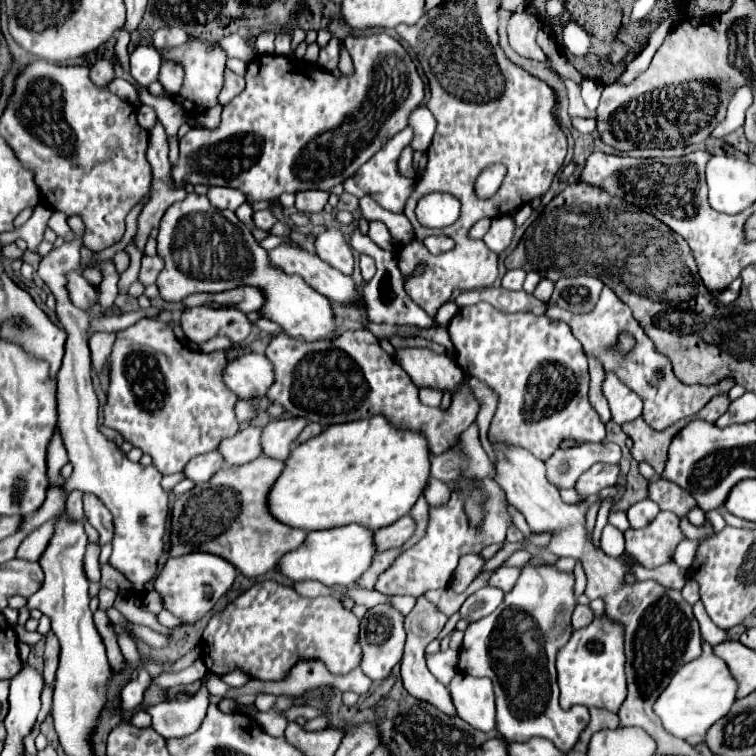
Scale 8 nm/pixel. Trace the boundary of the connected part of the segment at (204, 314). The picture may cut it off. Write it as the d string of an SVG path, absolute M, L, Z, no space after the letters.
M226 306L186 308L182 312L180 324L186 338L194 344L202 344L214 336L226 336L234 346L238 346L252 332L252 324L248 316L238 308L226 308Z

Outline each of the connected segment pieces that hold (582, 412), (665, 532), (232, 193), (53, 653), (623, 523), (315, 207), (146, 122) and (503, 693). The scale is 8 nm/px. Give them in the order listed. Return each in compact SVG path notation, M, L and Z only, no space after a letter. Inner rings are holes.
M480 302L470 308L458 308L448 324L448 334L456 350L456 364L462 368L464 376L478 378L498 396L496 414L490 422L490 440L494 444L526 448L536 458L546 460L546 456L560 448L560 442L564 440L576 440L580 444L604 440L604 422L588 400L588 360L582 344L572 336L566 322L526 312L506 314L492 304Z
M660 512L654 522L642 530L630 528L626 536L626 552L634 556L644 568L658 568L672 560L680 540L684 540L678 516L674 512Z
M210 186L208 190L208 200L212 206L224 210L236 210L238 206L242 206L246 202L246 196L242 192L238 192L236 188L222 188L222 186Z
M54 632L46 636L46 652L44 652L44 682L50 684L56 678L58 670L58 656L60 656L60 644Z
M614 510L614 512L610 512L610 518L608 518L608 522L610 524L614 524L620 532L626 532L628 528L630 528L630 524L628 524L628 518L626 518L626 512L618 512L618 510Z
M304 190L296 194L296 208L298 212L320 212L328 202L328 192L322 190Z
M142 104L142 106L138 108L138 124L142 124L142 128L146 128L146 130L152 130L156 122L158 122L158 116L156 116L154 108Z
M524 564L522 566L522 574L518 576L514 588L510 592L504 594L504 600L502 604L488 616L484 616L482 620L478 622L472 622L466 632L464 632L464 644L460 648L460 672L468 674L468 676L486 676L492 680L494 684L494 694L496 694L496 730L500 732L502 738L506 738L508 742L526 742L526 740L532 740L532 738L546 738L550 742L554 742L562 752L570 752L570 748L574 748L574 744L578 742L582 730L588 726L590 722L590 712L586 706L572 706L570 710L562 710L560 704L558 704L558 680L556 680L556 654L558 650L568 642L568 638L572 636L572 624L570 624L570 618L572 618L572 612L574 612L574 606L576 606L576 598L574 598L574 574L572 572L564 572L564 570L558 570L550 564L540 564L540 566L534 566L534 564Z

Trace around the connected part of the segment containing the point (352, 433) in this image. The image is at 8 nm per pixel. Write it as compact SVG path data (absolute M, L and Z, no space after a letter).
M374 414L372 418L332 424L294 448L270 492L270 510L284 524L308 532L352 522L378 530L412 510L424 494L428 478L430 446L426 436Z

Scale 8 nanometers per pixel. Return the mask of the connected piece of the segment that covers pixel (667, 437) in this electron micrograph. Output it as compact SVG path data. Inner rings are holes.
M638 416L638 420L626 422L622 430L632 438L632 456L634 460L642 462L648 460L656 472L662 472L668 458L668 446L672 438L684 428L684 422L676 422L668 426L666 430L654 430L648 424L644 424L644 418Z

